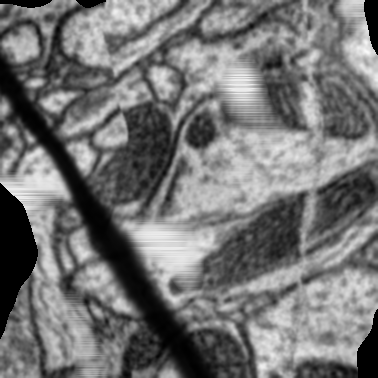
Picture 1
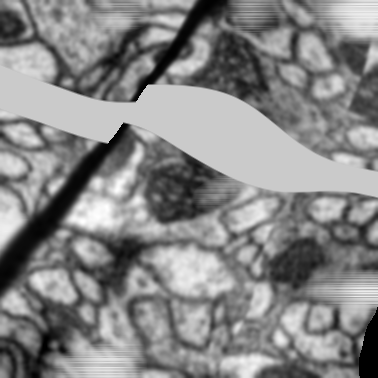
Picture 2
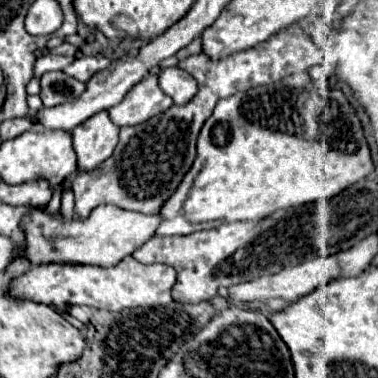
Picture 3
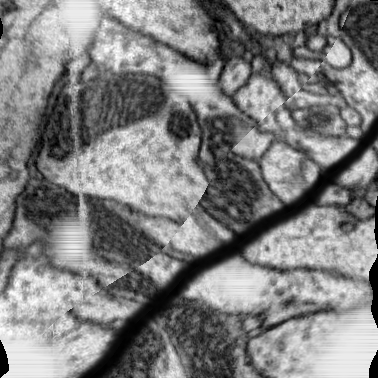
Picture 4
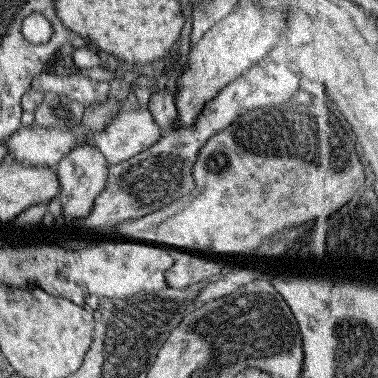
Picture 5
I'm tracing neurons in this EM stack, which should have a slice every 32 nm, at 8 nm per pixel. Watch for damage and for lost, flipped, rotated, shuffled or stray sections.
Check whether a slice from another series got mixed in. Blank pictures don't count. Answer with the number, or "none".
2

